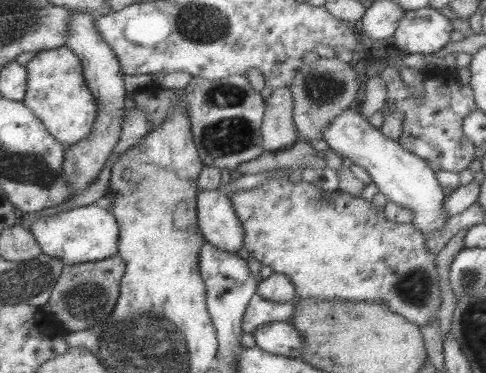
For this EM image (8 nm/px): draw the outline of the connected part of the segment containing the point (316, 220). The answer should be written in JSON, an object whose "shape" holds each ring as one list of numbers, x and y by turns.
{"shape":[[283,173,275,177,271,176,268,180,263,181,263,183,255,185,253,189,241,189,237,193,231,193,231,195,227,195,227,198,231,201,231,206,235,210,235,215,243,228,243,249,250,254,250,257,257,260,261,266,269,266,273,270,273,273,287,276,288,280,293,284,294,292,299,298,322,300,339,298,347,302,379,302,386,305,387,308,397,313,397,315,418,326,427,323,433,316,437,318,435,314,439,309,441,299,439,297,439,280,435,269,435,254,429,253,424,248,424,235,419,230,416,230,411,222,399,223,387,219,383,207,377,207,377,205,361,199,360,196,353,197,353,195,339,190,324,191,323,189,313,187,311,183,303,180,292,183]]}

